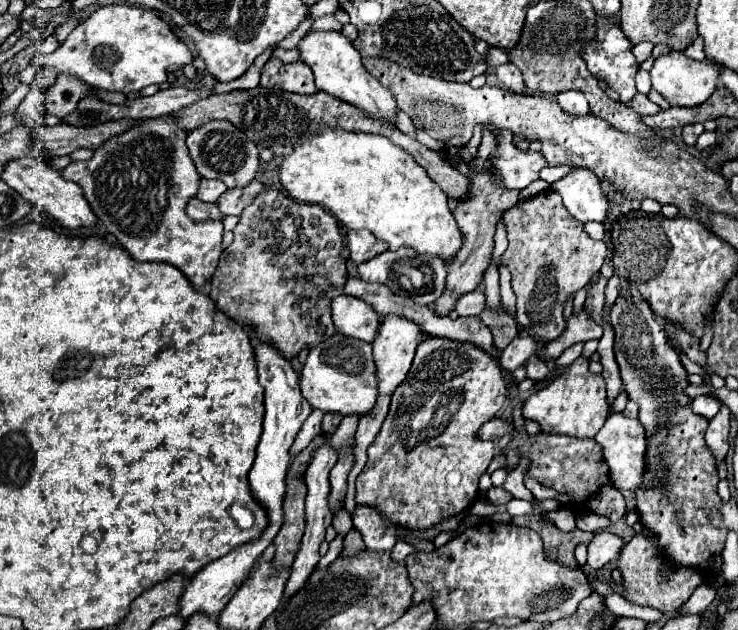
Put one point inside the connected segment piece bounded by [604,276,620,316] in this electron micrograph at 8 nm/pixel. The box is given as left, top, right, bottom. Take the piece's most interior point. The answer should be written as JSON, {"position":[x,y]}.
{"position":[613,288]}

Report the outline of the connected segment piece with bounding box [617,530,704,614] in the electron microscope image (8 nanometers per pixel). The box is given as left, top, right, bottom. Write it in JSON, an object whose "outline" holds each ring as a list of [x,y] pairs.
{"outline":[[[649,530],[642,532],[645,532],[645,534],[638,533],[634,535],[632,540],[620,551],[617,562],[617,567],[622,572],[622,578],[624,578],[626,598],[630,602],[636,602],[636,604],[642,604],[642,606],[658,608],[664,614],[668,614],[668,612],[674,614],[692,596],[694,588],[704,582],[702,572],[694,570],[694,568],[678,566],[669,570],[668,577],[662,578],[661,568],[664,566],[665,559],[654,547],[657,544],[657,539]]]}

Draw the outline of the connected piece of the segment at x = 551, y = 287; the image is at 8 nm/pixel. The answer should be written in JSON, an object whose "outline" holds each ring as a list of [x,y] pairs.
{"outline":[[[554,190],[518,202],[504,212],[504,222],[510,244],[502,258],[512,272],[516,320],[536,342],[546,344],[564,332],[562,306],[600,270],[606,258],[606,244],[592,240],[584,232],[584,224],[568,214]]]}

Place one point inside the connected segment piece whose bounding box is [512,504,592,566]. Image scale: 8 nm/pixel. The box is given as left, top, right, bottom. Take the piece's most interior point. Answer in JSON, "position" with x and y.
{"position":[560,545]}

